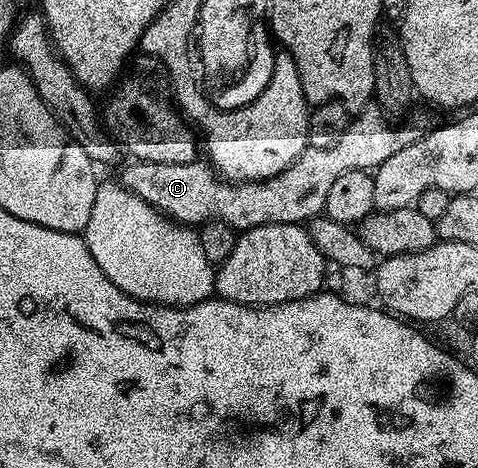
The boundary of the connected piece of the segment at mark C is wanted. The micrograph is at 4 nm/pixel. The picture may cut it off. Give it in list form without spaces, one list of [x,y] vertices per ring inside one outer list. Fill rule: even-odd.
[[[368,105],[352,117],[349,128],[345,128],[341,140],[337,140],[333,148],[308,148],[289,168],[285,168],[285,172],[263,182],[228,184],[203,160],[189,164],[135,160],[117,178],[129,192],[141,196],[141,200],[172,222],[192,228],[199,228],[215,219],[222,219],[236,232],[265,224],[307,224],[324,213],[329,188],[333,188],[334,182],[344,172],[374,171],[375,167],[385,164],[393,152],[401,152],[401,148],[415,141],[416,131],[398,130],[387,121],[388,115],[378,105]]]

